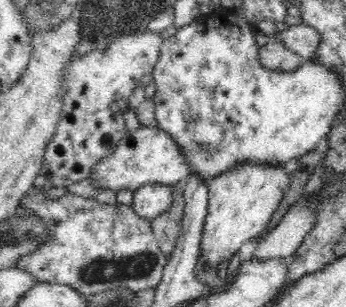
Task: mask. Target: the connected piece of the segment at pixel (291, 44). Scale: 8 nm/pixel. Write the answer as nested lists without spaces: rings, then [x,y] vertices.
[[[303,23],[290,26],[288,30],[279,33],[276,38],[288,50],[298,54],[304,60],[313,59],[321,43],[319,32]]]

